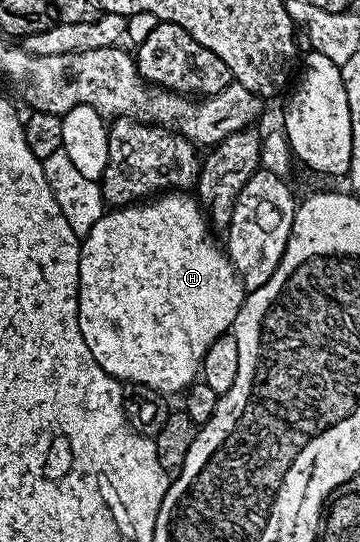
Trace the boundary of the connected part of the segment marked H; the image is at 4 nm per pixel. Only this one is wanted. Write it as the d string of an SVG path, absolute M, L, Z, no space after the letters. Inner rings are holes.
M169 191L155 199L145 200L135 205L125 205L105 212L90 228L89 233L80 242L80 266L78 267L78 327L82 331L82 339L86 339L86 347L90 347L90 355L111 377L121 383L145 385L165 395L183 394L184 390L197 380L201 372L204 356L210 346L220 337L225 336L235 326L236 316L246 296L244 283L236 274L236 268L228 260L227 252L216 246L213 230L208 224L207 216L200 208L199 200L184 191Z

